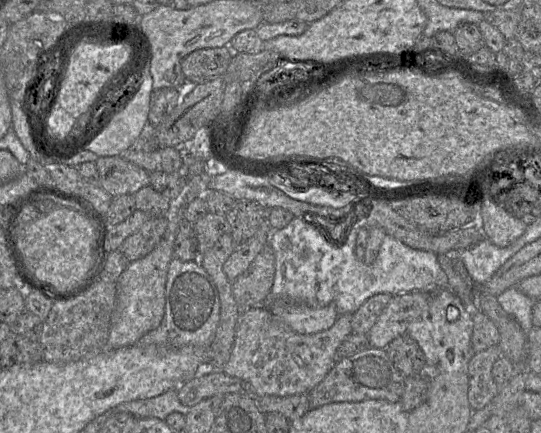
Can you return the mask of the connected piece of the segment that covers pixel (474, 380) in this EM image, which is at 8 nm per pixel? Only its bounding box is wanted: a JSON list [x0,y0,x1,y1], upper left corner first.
[467,345,502,410]

